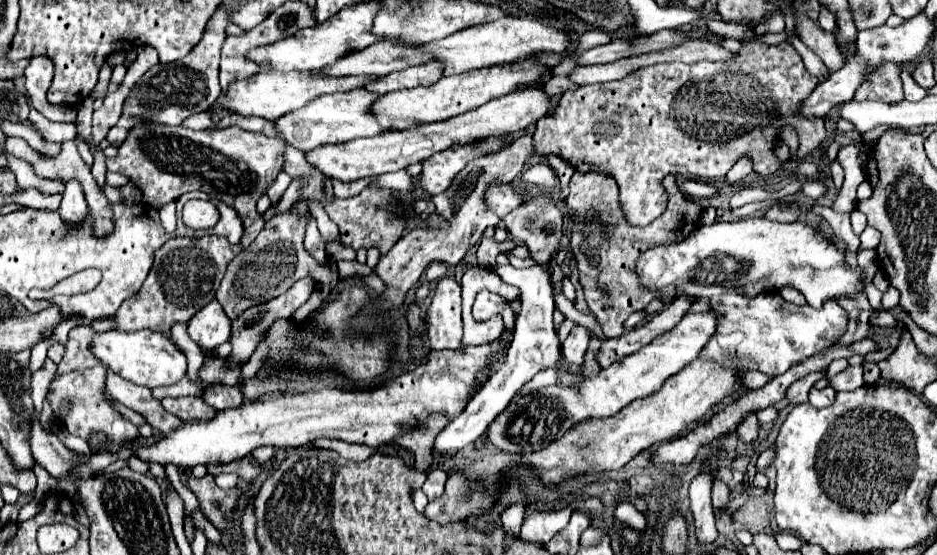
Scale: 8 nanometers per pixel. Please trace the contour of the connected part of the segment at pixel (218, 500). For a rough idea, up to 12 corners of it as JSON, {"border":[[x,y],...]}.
{"border":[[191,475],[203,515],[225,529],[223,513],[233,511],[241,493],[219,489],[213,475]]}

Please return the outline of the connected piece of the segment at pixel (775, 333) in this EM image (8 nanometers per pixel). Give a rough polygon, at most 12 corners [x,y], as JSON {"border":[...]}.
{"border":[[779,293],[699,297],[701,357],[771,377],[835,345],[847,311]]}

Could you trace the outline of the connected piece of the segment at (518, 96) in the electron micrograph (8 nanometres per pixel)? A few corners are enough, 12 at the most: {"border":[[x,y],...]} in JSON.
{"border":[[543,89],[405,131],[321,145],[305,159],[349,183],[453,145],[521,131],[553,103]]}

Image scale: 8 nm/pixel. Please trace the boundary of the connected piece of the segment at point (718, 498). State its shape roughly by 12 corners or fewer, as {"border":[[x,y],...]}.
{"border":[[713,483],[713,509],[725,509],[731,497],[729,487]]}

